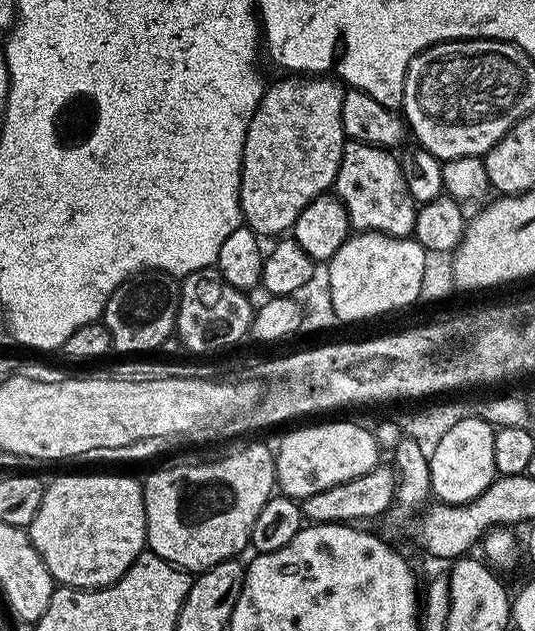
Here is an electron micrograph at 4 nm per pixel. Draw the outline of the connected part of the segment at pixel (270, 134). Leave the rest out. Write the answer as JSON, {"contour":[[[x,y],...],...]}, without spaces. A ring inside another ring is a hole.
{"contour":[[[294,74],[286,79],[290,80],[278,80],[263,91],[244,138],[238,197],[245,227],[250,228],[258,238],[278,238],[289,233],[304,206],[333,189],[334,179],[340,170],[342,151],[348,143],[344,122],[340,118],[347,89],[330,74]]]}

